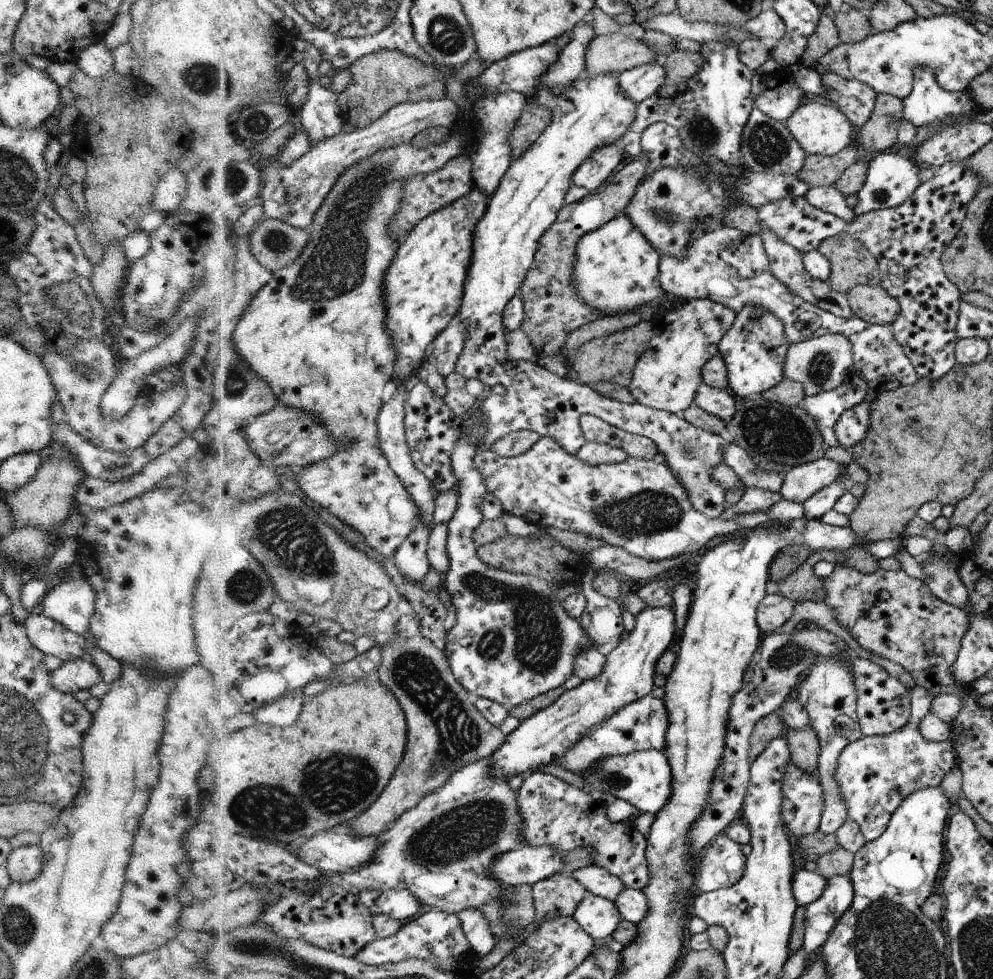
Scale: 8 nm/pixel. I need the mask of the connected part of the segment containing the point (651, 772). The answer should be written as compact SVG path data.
M656 750L639 751L627 756L612 756L601 761L596 767L580 775L588 786L584 790L598 796L604 790L608 794L634 805L640 813L656 815L671 801L675 783L669 760L664 752Z

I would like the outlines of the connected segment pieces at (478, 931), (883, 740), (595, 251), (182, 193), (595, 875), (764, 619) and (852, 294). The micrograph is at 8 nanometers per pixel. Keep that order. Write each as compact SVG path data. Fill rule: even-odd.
M475 909L464 910L460 913L464 924L464 935L470 951L476 960L484 959L495 948L496 941L490 933L484 916Z
M919 685L910 692L912 713L904 728L889 736L860 738L839 757L836 779L847 803L848 817L860 826L867 841L876 841L887 831L892 814L908 796L924 787L938 787L944 776L958 765L954 743L928 741L919 732L919 723L930 713L934 696Z
M620 214L579 242L578 262L575 265L577 293L589 306L603 311L605 315L635 312L644 305L657 308L662 301L668 300L669 296L660 286L659 262L661 258L662 256L658 254L650 240L635 226L634 222L626 214Z
M180 170L168 172L158 184L153 197L152 210L160 210L165 216L174 214L187 194L187 181Z
M597 865L578 868L578 870L573 872L572 876L587 888L588 894L591 893L611 901L616 901L620 892L626 888L622 879L617 878L610 871Z
M781 594L770 595L760 602L758 611L759 628L764 634L779 632L795 614L795 603Z
M857 285L847 295L853 314L869 324L892 325L899 318L899 300L880 286Z

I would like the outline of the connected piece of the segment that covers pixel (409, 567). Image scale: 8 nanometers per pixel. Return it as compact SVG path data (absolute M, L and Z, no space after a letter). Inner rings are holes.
M420 520L419 526L395 554L394 560L400 572L409 581L414 580L422 584L433 568L428 553L433 530L426 520Z

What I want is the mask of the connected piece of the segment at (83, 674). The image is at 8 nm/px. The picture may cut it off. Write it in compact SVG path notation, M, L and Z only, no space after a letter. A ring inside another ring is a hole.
M86 658L67 661L51 672L51 684L59 692L72 695L79 691L88 691L101 682L98 668Z

